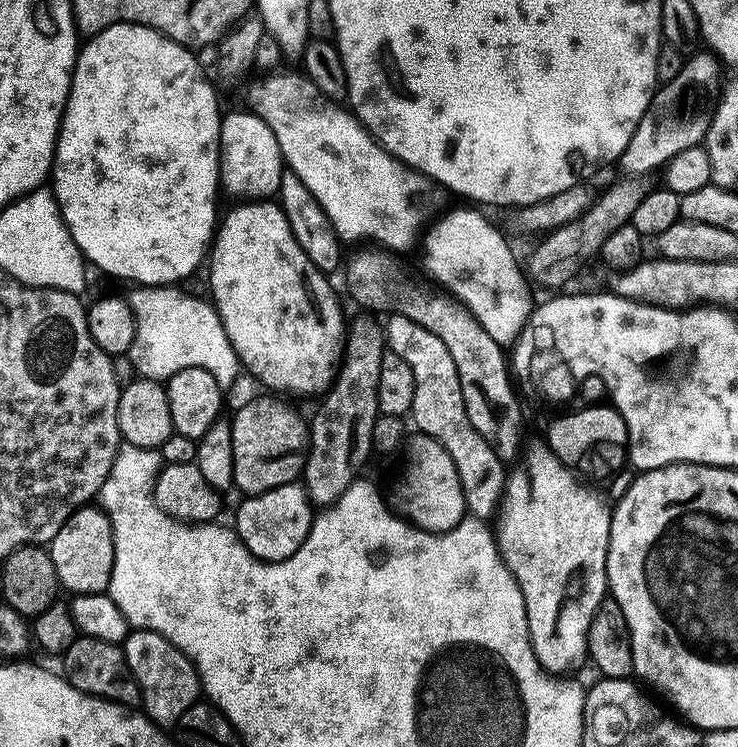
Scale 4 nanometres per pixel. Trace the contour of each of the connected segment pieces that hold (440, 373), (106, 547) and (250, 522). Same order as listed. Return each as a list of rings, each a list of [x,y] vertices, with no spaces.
[[[407,314],[392,316],[386,323],[387,351],[398,354],[414,374],[414,402],[410,420],[420,427],[419,431],[436,440],[450,454],[458,470],[458,478],[464,487],[467,511],[477,520],[487,521],[500,504],[504,492],[505,465],[496,457],[496,451],[485,442],[482,434],[470,426],[466,418],[466,406],[462,402],[462,386],[458,382],[458,370],[450,350],[442,346],[442,338],[430,334],[426,326],[414,322]]]
[[[85,506],[80,508],[64,523],[62,530],[54,534],[50,551],[56,578],[61,589],[69,588],[69,593],[85,596],[95,592],[107,593],[108,583],[112,577],[112,567],[114,566],[114,542],[112,541],[112,517],[107,512],[96,506]]]
[[[293,482],[244,498],[236,512],[234,531],[257,560],[285,560],[302,546],[302,542],[306,542],[313,519],[314,505],[308,498],[308,491],[303,483]]]

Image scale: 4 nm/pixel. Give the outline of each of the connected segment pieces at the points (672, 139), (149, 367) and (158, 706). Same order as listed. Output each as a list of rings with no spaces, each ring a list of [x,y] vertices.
[[[715,55],[696,56],[685,59],[684,68],[674,82],[655,89],[646,114],[638,122],[626,150],[620,155],[618,167],[628,178],[644,178],[647,172],[663,169],[674,154],[697,147],[708,133],[712,121],[714,101],[722,87],[721,61]]]
[[[167,285],[138,286],[131,295],[127,295],[135,318],[134,342],[128,351],[127,361],[141,377],[161,382],[166,382],[180,370],[208,370],[221,389],[228,390],[242,365],[222,326],[220,313],[207,299],[182,296],[180,290]]]
[[[147,630],[129,631],[128,637],[124,639],[124,657],[128,663],[128,669],[140,687],[140,698],[142,701],[142,711],[153,724],[160,725],[161,729],[171,729],[190,710],[190,706],[201,699],[202,689],[200,687],[200,676],[196,672],[196,665],[188,661],[188,656],[182,650],[178,650],[159,632],[149,632]]]

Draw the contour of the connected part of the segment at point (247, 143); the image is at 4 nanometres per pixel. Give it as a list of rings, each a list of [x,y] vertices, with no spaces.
[[[251,110],[232,112],[220,122],[220,183],[223,191],[236,198],[251,198],[260,202],[280,191],[280,179],[286,171],[284,156],[280,153],[274,130],[261,116]]]

